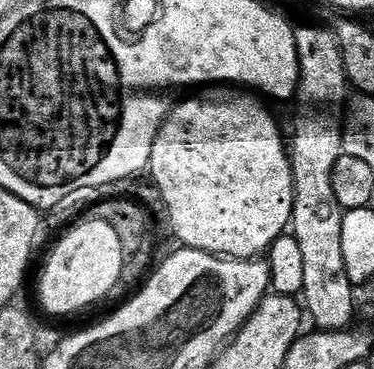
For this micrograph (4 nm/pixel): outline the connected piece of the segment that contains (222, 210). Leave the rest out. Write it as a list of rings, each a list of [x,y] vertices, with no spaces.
[[[219,86],[216,92],[207,92],[204,96],[195,96],[192,100],[187,100],[184,104],[179,104],[170,109],[169,115],[166,120],[163,122],[163,127],[160,128],[159,133],[157,134],[157,138],[155,139],[155,145],[153,146],[153,150],[151,151],[151,163],[149,165],[149,173],[151,172],[151,176],[155,179],[155,184],[159,187],[159,192],[163,195],[163,204],[167,207],[167,216],[171,219],[171,228],[175,231],[175,236],[180,241],[178,242],[184,248],[196,248],[197,250],[201,250],[202,252],[208,252],[209,254],[213,254],[214,256],[225,256],[228,260],[253,260],[259,257],[262,257],[264,253],[266,253],[273,246],[273,242],[281,235],[284,235],[288,231],[291,215],[293,214],[293,202],[295,201],[295,179],[293,178],[293,170],[291,169],[291,157],[289,155],[288,145],[285,143],[285,136],[283,140],[283,132],[279,129],[279,124],[275,121],[275,116],[270,112],[269,109],[266,108],[265,105],[262,104],[264,101],[260,99],[258,95],[248,94],[246,91],[243,92],[230,92],[230,87],[227,86]]]

